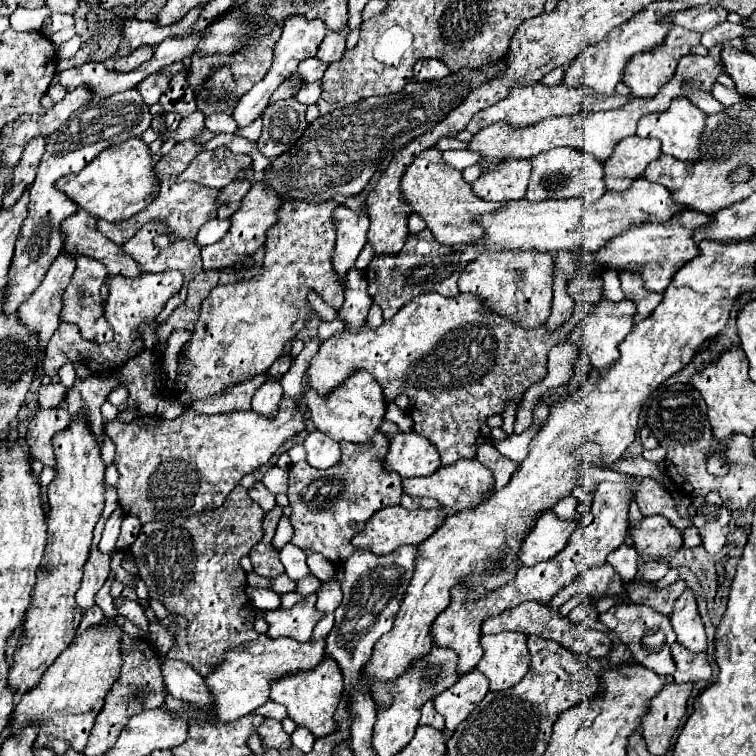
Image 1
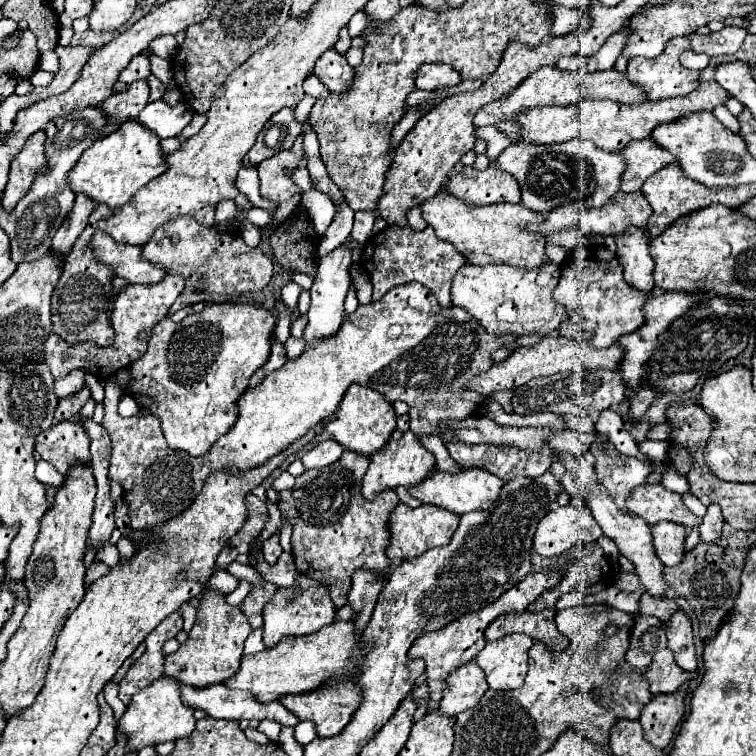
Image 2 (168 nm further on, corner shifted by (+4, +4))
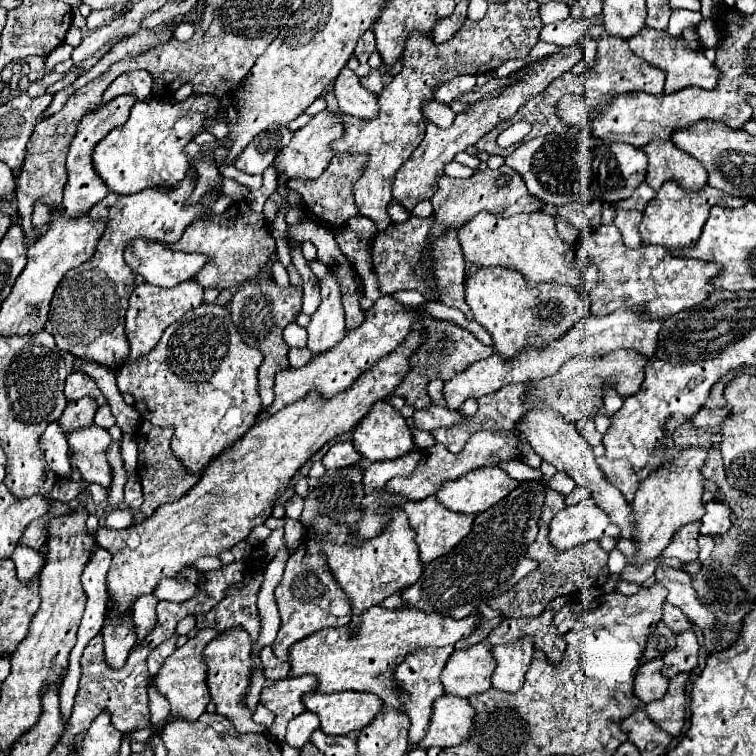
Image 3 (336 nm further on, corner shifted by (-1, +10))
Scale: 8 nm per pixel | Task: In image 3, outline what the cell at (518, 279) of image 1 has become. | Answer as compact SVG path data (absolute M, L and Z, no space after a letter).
M501 266L477 268L475 272L471 272L465 278L465 302L469 304L475 322L479 322L491 334L495 350L503 358L513 358L525 346L545 346L551 340L561 338L561 334L565 334L577 320L591 316L589 302L583 296L579 296L571 286L559 286L557 282L541 282L531 288L523 278L523 274L517 274L517 270Z

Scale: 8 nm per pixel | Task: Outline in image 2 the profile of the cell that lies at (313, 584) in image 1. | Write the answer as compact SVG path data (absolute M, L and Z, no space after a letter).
M261 547L255 551L255 554L254 559L250 557L249 565L253 566L266 582L272 582L276 586L294 584L298 570L294 564L294 556L290 552L282 552L282 556L278 558L278 562L274 566L270 566L265 561Z

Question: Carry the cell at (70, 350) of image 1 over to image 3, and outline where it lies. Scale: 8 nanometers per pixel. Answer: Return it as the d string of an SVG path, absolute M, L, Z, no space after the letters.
M185 280L173 288L161 288L161 286L153 286L149 282L143 282L139 286L135 286L131 298L129 298L129 308L127 308L127 318L125 318L125 332L129 338L129 360L135 362L139 356L149 354L163 330L173 324L177 318L181 318L181 314L185 314L191 308L197 308L201 304L203 298L203 290L201 286L197 286L195 280Z

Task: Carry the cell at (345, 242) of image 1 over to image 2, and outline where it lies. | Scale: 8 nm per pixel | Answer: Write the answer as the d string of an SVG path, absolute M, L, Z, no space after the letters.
M338 246L334 252L330 252L318 262L314 284L310 288L312 306L308 310L308 326L304 330L306 344L316 344L320 340L326 340L328 336L334 336L340 330L340 324L344 320L344 298L350 288L350 276L348 276L350 264L352 264L352 256L346 246Z

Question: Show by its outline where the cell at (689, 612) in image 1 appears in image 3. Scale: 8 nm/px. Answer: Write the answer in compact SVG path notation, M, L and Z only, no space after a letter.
M683 630L677 634L677 644L671 652L667 652L663 656L663 668L661 672L667 678L673 678L681 672L691 672L697 666L697 636L693 630Z

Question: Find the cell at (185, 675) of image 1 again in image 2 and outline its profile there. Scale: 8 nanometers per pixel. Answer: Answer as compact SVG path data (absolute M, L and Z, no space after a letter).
M182 684L182 700L196 708L196 710L206 710L208 716L212 718L230 718L230 720L276 720L278 724L282 726L296 726L300 720L284 706L280 706L278 702L268 702L268 704L260 704L256 700L256 696L252 696L250 692L236 692L236 690L230 690L228 686L208 686L208 688L202 688L202 690L196 690L196 688L190 688L190 686L184 686Z

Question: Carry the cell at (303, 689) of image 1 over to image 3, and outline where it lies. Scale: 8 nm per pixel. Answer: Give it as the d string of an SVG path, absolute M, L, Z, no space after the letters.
M335 692L335 694L329 694L329 696L323 696L323 694L305 694L303 696L303 704L309 712L315 712L321 720L321 730L325 734L331 734L331 736L345 736L353 730L361 730L365 728L373 718L375 714L379 712L381 708L381 698L377 698L375 694L369 694L369 692Z

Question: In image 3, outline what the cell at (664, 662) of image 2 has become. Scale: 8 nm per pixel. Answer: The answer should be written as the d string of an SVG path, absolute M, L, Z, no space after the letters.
M653 658L637 670L635 694L637 694L637 698L641 698L643 704L659 700L667 692L669 678L665 678L661 674L661 666L663 666L663 658Z

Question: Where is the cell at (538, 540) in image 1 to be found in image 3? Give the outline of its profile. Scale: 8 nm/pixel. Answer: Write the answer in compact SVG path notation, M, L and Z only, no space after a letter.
M591 496L575 506L565 506L555 514L549 526L549 542L557 550L569 550L603 536L619 536L619 530L609 516L595 506Z

